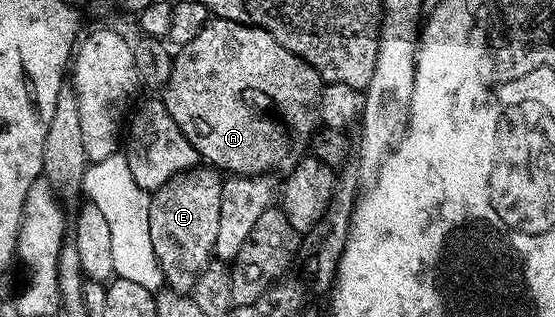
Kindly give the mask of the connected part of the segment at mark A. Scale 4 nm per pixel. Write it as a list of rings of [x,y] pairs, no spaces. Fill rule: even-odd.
[[[213,17],[191,43],[176,50],[163,100],[167,115],[171,115],[179,131],[187,135],[202,162],[229,175],[255,177],[268,174],[268,169],[277,169],[280,165],[282,170],[288,171],[306,152],[319,125],[317,112],[322,84],[321,76],[302,57],[287,51],[287,47],[267,31]]]

